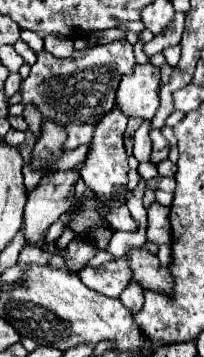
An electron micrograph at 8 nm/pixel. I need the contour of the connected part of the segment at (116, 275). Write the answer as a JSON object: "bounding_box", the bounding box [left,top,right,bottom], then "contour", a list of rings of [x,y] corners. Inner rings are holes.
{"bounding_box":[80,255,132,297],"contour":[[[128,255],[108,261],[96,269],[88,267],[80,273],[80,279],[86,287],[92,287],[94,291],[100,291],[108,297],[120,297],[120,293],[128,287],[132,281],[132,269],[128,265]]]}

